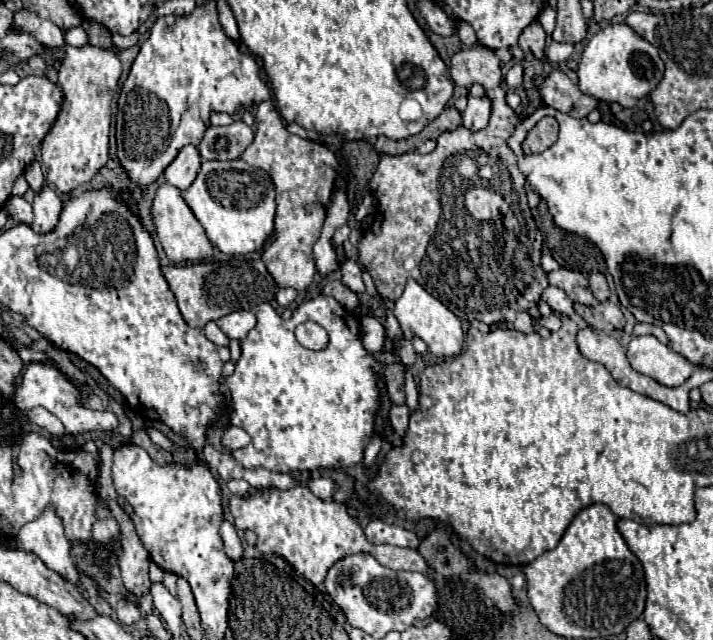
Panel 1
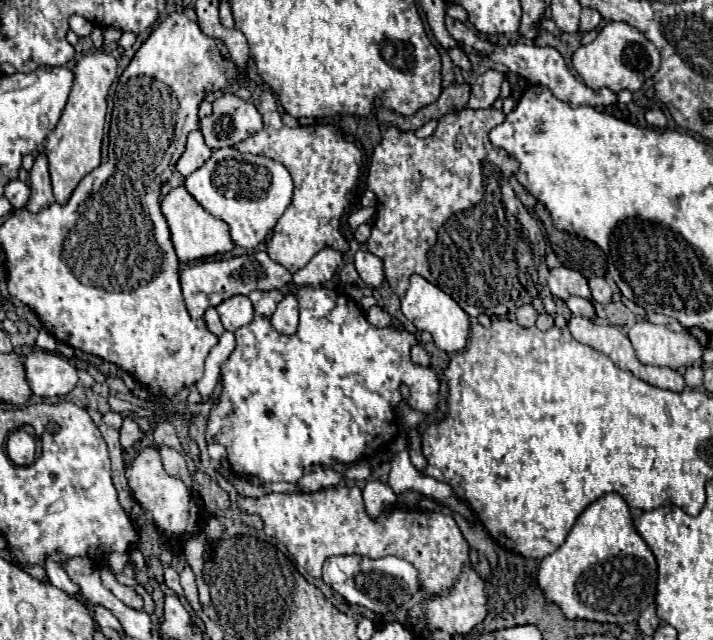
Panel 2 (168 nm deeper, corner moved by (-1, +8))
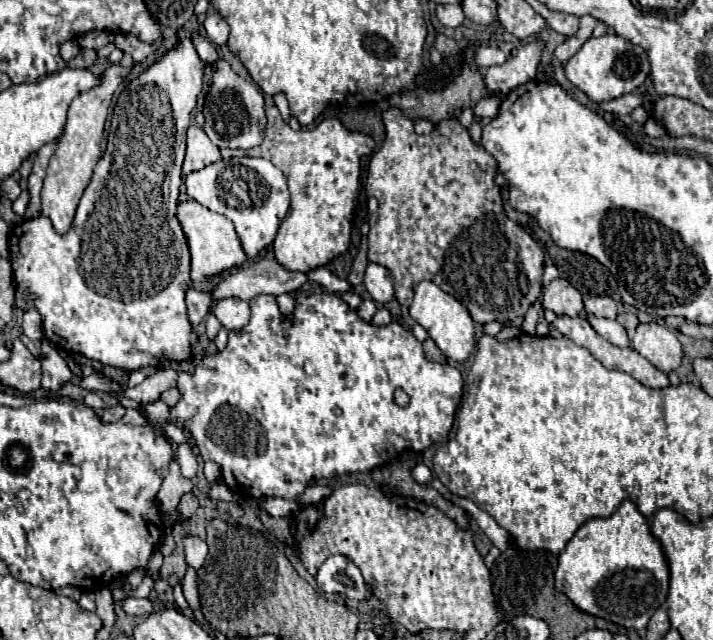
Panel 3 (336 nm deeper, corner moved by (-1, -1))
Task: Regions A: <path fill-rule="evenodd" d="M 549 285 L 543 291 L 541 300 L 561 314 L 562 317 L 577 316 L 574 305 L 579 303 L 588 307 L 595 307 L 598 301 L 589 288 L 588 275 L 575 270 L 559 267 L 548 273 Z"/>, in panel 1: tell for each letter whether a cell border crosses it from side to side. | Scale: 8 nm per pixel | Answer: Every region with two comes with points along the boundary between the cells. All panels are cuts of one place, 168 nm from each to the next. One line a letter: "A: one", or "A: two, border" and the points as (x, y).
A: two, border (550, 286), (559, 287), (574, 304)

